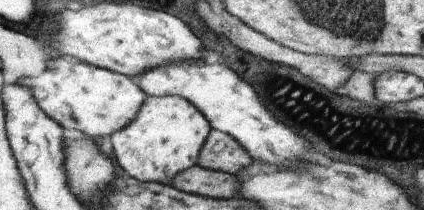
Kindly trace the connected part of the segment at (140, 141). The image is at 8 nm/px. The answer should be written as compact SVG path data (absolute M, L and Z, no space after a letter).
M149 95L135 122L113 134L111 142L116 159L126 175L141 182L170 185L179 172L200 166L201 152L212 130L210 119L186 98Z

